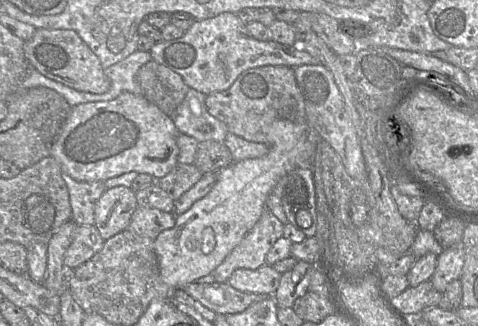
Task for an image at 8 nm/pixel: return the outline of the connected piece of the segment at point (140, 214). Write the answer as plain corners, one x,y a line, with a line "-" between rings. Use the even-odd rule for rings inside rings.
138,207
127,229
154,241
162,231
174,227
176,216
174,212
167,213
154,208

